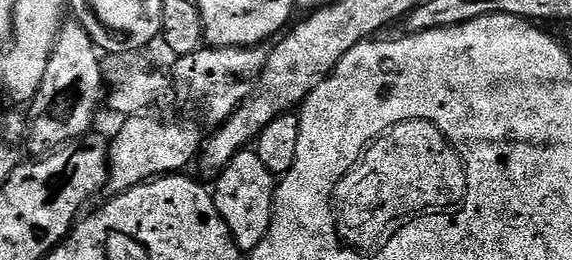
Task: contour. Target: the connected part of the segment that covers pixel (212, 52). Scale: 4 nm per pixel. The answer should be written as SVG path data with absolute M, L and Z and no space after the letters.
M203 46L201 51L177 56L178 68L172 71L178 79L195 95L202 99L202 115L210 129L217 129L233 117L245 99L256 89L264 73L268 51L265 46L257 47L212 47Z

